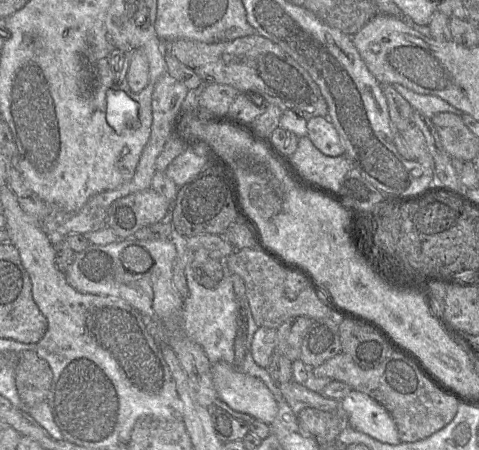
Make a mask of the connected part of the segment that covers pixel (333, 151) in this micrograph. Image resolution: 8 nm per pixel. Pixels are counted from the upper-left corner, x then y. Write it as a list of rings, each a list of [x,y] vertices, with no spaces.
[[[313,117],[307,121],[307,136],[327,156],[345,153],[339,134],[328,117]]]

